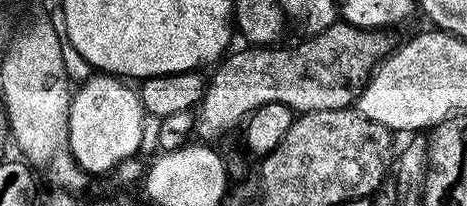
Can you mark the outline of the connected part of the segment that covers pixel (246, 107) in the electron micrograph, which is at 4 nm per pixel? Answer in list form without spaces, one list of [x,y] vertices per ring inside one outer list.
[[[336,21],[330,27],[321,30],[321,33],[311,40],[292,47],[244,47],[246,49],[236,53],[231,52],[223,58],[214,73],[211,72],[207,80],[205,93],[198,104],[195,114],[194,133],[199,140],[210,143],[238,123],[243,122],[246,116],[265,104],[278,102],[289,107],[294,113],[304,114],[312,111],[328,111],[349,108],[359,95],[359,89],[370,77],[378,60],[383,58],[386,47],[382,40],[376,38],[371,30],[356,28],[343,21]]]

